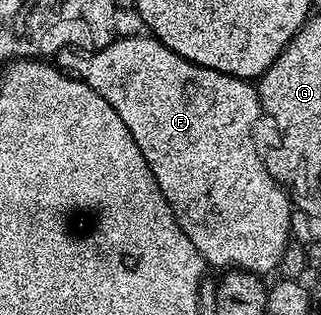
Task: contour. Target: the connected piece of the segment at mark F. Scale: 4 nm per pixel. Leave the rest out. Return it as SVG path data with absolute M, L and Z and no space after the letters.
M148 33L143 34L128 35L125 39L113 38L112 42L107 43L102 49L91 52L85 58L88 60L85 61L84 72L82 72L84 83L90 85L90 89L94 89L94 93L106 97L106 101L110 101L110 105L114 105L114 113L118 113L118 117L122 117L122 121L126 121L126 129L130 129L130 137L134 137L142 157L146 157L146 165L150 165L150 169L154 173L154 181L158 181L158 189L162 189L162 193L170 205L172 218L178 221L182 233L186 233L186 237L190 237L190 241L194 241L194 249L198 249L198 253L209 268L251 271L252 274L261 277L267 276L267 271L275 272L280 266L284 248L290 242L288 234L292 231L294 208L291 199L288 198L288 192L268 172L268 166L264 163L264 155L256 148L256 122L262 119L259 90L249 80L236 79L233 75L218 73L214 69L206 69L198 66L197 63L186 61L178 53L171 51L165 43L161 43L159 39Z

